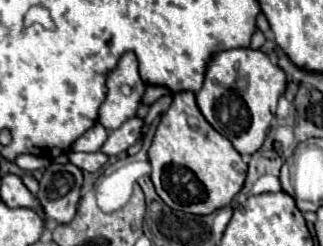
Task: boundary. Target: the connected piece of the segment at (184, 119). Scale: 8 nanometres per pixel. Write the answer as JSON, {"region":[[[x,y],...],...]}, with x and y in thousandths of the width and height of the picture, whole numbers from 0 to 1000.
{"region":[[[557,370],[533,386],[539,411],[526,427],[526,443],[502,467],[502,492],[483,524],[471,598],[458,614],[458,646],[471,671],[471,744],[483,760],[483,785],[495,793],[495,809],[526,841],[526,850],[551,850],[570,866],[594,866],[594,874],[650,874],[669,850],[687,850],[700,833],[712,833],[712,817],[724,809],[731,785],[743,785],[743,768],[755,760],[755,728],[762,728],[762,687],[768,671],[749,654],[743,622],[718,598],[718,581],[687,557],[638,484],[632,467],[613,451],[607,427],[607,394],[594,370]]]}

